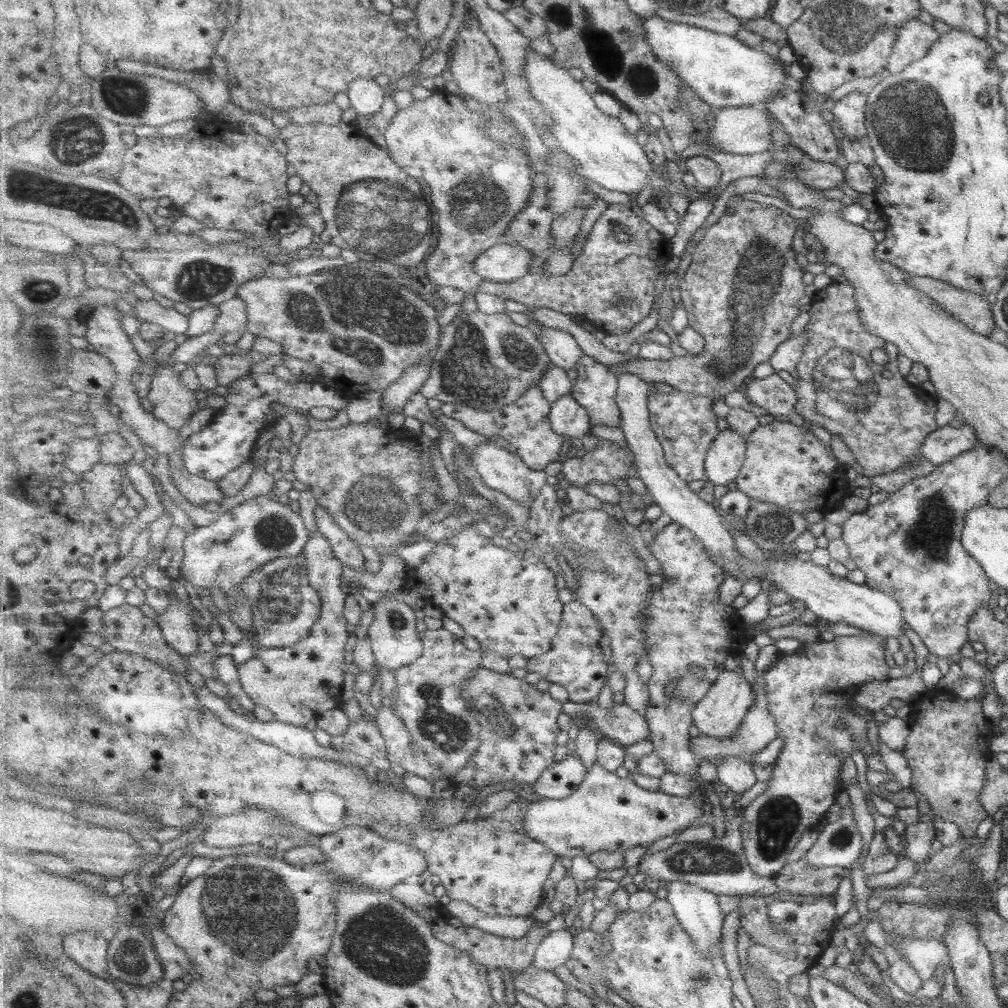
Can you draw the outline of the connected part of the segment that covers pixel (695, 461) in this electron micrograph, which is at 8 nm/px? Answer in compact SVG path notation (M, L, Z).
M675 391L672 394L652 393L649 398L650 421L653 432L662 443L666 453L667 462L681 475L683 480L707 480L708 473L705 468L705 461L713 441L720 435L717 426L717 416L713 412L715 401L707 396L700 396L689 392Z

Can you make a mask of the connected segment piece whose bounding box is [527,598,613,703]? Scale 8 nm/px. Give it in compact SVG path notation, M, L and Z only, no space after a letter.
M573 599L564 604L564 614L560 622L560 630L552 642L552 650L543 655L529 658L527 670L539 673L549 683L561 684L569 694L569 700L576 703L595 702L601 694L601 688L608 682L612 671L603 656L599 640L604 635L601 621L596 614L581 601Z

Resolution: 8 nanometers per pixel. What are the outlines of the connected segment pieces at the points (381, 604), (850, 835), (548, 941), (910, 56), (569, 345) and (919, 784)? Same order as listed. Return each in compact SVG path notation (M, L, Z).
M396 599L378 600L373 604L374 619L367 628L367 637L371 641L376 662L379 666L395 672L398 668L411 664L424 654L424 643L417 632L417 618L411 604Z
M850 809L843 810L840 818L825 823L816 841L803 855L812 867L852 867L857 861L863 843Z
M563 928L551 932L539 945L533 965L548 971L565 965L574 949L574 937L571 932Z
M908 18L897 30L885 72L897 74L911 62L920 60L930 44L937 39L938 33L932 26L925 25L919 19Z
M545 326L541 332L540 342L548 352L553 364L565 370L576 368L584 355L576 338L563 330Z
M933 689L927 698L927 690L919 695L917 704L917 716L911 720L911 728L905 738L905 747L901 755L907 762L907 767L911 771L911 784L916 785L916 792L925 796L929 804L929 810L933 817L932 820L945 820L955 824L963 838L971 837L975 834L978 824L985 819L986 813L979 805L979 793L985 784L985 764L990 757L987 742L992 738L992 724L983 716L981 703L977 699L957 699L957 702L941 700L942 689Z

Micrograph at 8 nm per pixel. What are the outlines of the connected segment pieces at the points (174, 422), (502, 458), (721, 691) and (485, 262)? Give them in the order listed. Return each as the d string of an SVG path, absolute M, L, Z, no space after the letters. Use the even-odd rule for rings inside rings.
M172 364L156 366L147 396L154 408L154 416L178 431L202 404L195 398L195 390L179 381L179 374L173 370Z
M488 437L483 445L469 449L473 450L474 455L471 458L484 483L489 488L504 493L525 507L531 506L532 502L539 496L540 490L547 484L548 474L546 471L536 471L529 468L518 454L514 455L509 450L501 448L497 442L489 441Z
M723 671L720 679L710 688L708 695L700 700L694 708L692 717L698 731L706 736L719 739L735 737L744 719L755 704L756 696L751 684L745 680L742 673Z
M502 242L477 257L477 274L485 277L485 281L495 283L511 283L528 276L535 253L520 244Z

